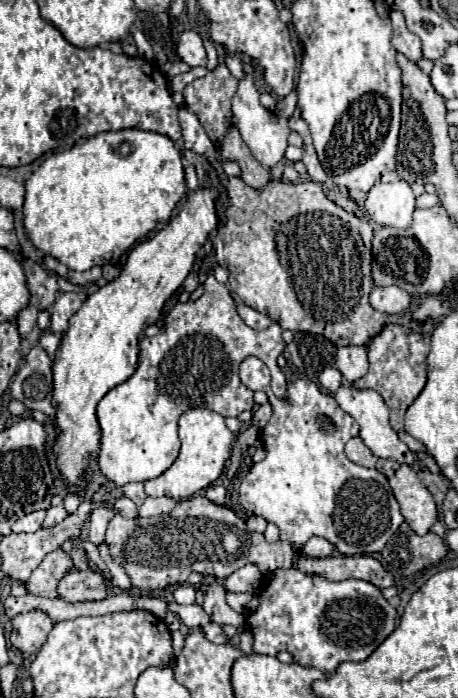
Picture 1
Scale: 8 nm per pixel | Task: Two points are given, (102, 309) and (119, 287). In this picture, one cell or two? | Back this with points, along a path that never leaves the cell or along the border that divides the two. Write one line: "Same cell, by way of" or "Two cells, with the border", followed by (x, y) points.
Same cell, by way of (114, 299)

